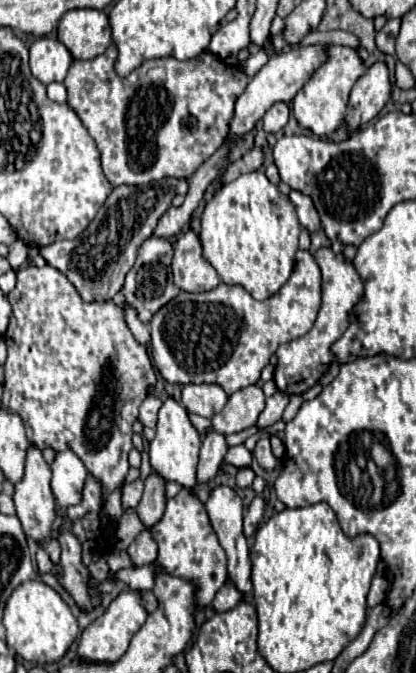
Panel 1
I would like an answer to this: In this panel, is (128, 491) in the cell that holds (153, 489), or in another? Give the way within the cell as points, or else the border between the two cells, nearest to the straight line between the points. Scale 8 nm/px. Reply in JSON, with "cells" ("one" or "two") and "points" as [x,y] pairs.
{"cells":"two","points":[[136,510],[136,507],[138,506],[140,499],[142,499],[144,482]]}

